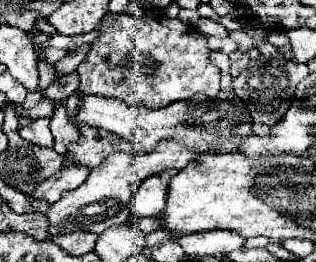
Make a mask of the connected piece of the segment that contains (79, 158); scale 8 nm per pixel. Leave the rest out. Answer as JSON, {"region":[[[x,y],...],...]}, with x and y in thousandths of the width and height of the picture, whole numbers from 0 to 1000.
{"region":[[[250,481],[250,511],[256,511],[256,542],[237,542],[231,557],[218,557],[218,588],[206,588],[212,618],[225,626],[301,641],[358,580],[377,580],[377,573],[427,580],[415,550],[383,550],[377,565],[377,527],[364,511],[345,511],[339,496],[320,496],[301,481]]]}

